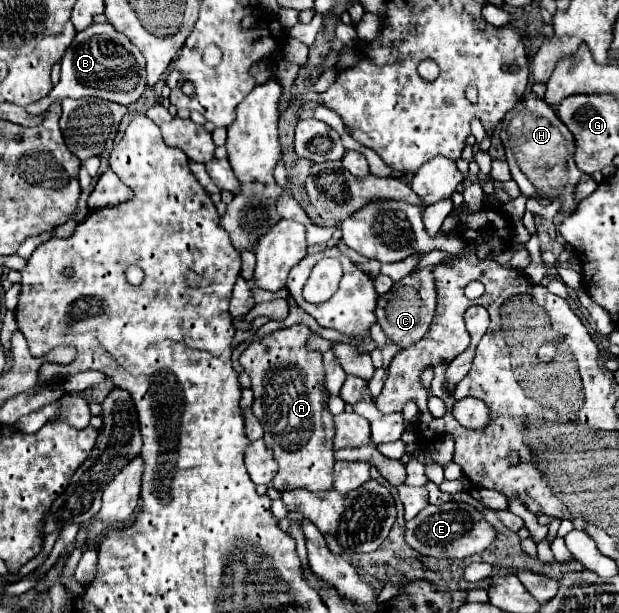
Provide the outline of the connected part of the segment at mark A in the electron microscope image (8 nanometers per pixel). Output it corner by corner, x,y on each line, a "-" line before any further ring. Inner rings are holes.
291,326
267,334
255,340
239,358
239,364
251,378
251,388
255,394
253,414
261,422
265,434
265,446
273,450
273,458
279,470
273,478
273,488
295,490
307,488
313,492
331,490
331,470
333,458
333,416
327,410
329,394
323,386
323,364
319,352
307,350
309,328

